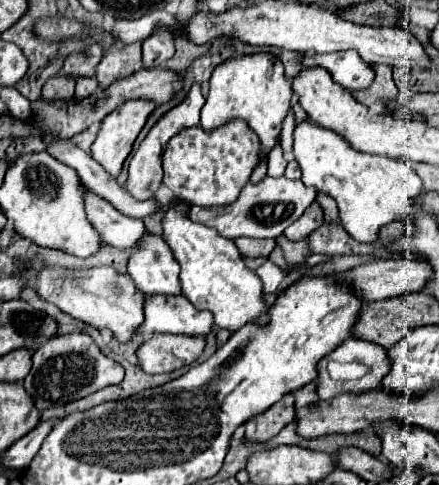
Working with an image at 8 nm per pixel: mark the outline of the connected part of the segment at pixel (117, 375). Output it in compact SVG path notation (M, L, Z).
M75 331L67 335L55 335L49 339L35 355L33 369L25 377L25 391L33 397L39 411L47 407L61 407L65 403L83 399L103 387L117 385L123 381L123 367L101 353L95 341L85 331Z

